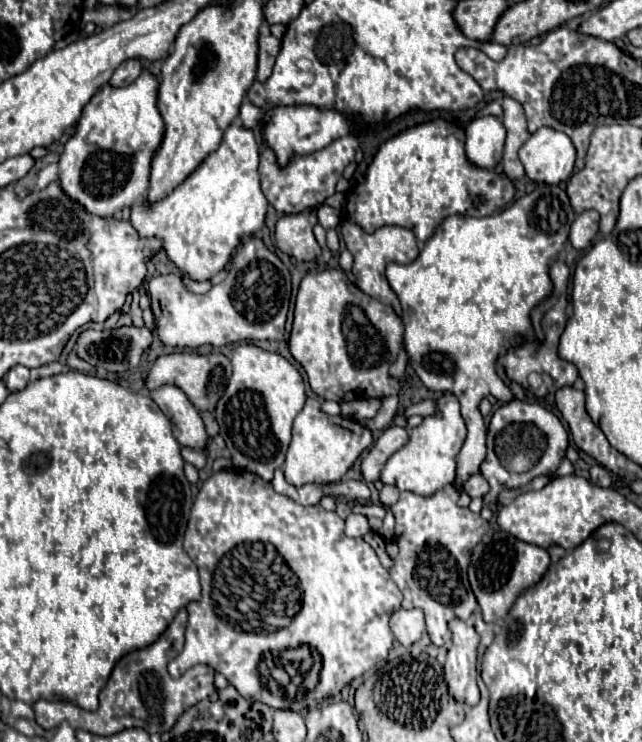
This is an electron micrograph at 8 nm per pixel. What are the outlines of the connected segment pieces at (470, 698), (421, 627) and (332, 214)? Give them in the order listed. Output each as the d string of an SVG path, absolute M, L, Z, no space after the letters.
M453 618L449 622L449 630L453 632L453 644L447 652L447 662L443 666L449 694L457 702L475 706L479 702L479 688L477 688L479 634L471 624L459 618Z
M397 610L391 620L391 630L395 634L395 638L403 644L403 646L411 646L415 644L421 634L425 632L425 620L423 620L423 612L421 610Z
M323 205L318 208L317 218L323 228L337 228L339 222L341 222L341 214L335 208L328 205Z

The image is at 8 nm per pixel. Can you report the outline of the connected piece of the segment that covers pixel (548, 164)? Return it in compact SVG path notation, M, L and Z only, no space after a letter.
M539 128L521 146L519 160L535 182L559 184L569 180L575 166L575 146L567 134L555 128Z

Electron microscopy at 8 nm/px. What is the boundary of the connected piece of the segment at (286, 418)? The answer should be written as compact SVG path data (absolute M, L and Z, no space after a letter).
M239 344L231 354L233 362L233 376L223 398L217 402L217 422L221 426L219 436L225 440L227 450L231 452L231 460L235 468L261 476L263 480L271 480L273 472L283 466L285 452L291 442L291 428L295 416L301 412L305 404L305 384L299 370L281 354L267 352L255 344Z

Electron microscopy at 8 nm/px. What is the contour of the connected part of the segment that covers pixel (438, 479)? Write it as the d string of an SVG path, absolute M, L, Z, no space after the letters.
M443 394L439 400L441 418L427 416L423 424L409 430L409 442L397 450L381 470L383 484L395 484L399 490L411 490L421 496L431 496L445 484L453 484L457 478L457 454L465 442L467 428L459 414L459 400L453 394Z

